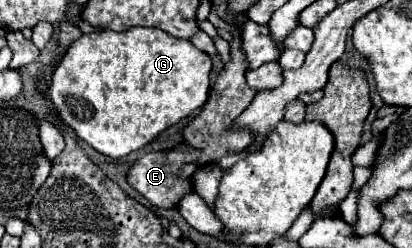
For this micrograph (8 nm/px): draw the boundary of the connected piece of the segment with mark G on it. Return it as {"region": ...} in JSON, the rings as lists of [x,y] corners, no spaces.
{"region":[[[132,27],[120,33],[106,29],[82,35],[76,43],[72,43],[52,73],[48,95],[62,121],[72,127],[82,141],[106,157],[120,159],[142,149],[162,131],[200,109],[208,99],[210,69],[210,55],[196,49],[188,39],[182,41],[160,29],[148,27]]]}

